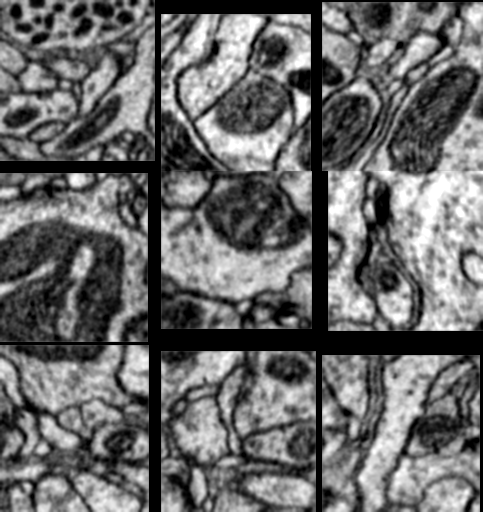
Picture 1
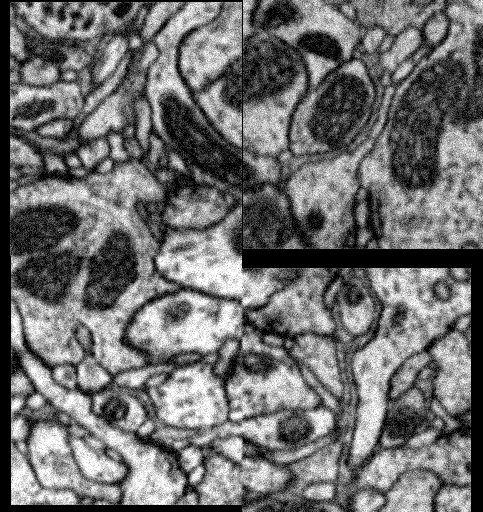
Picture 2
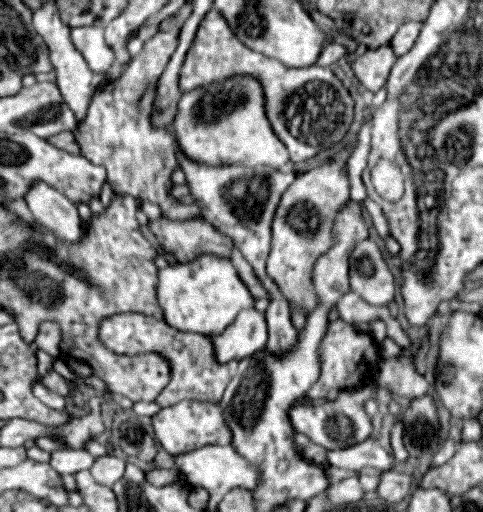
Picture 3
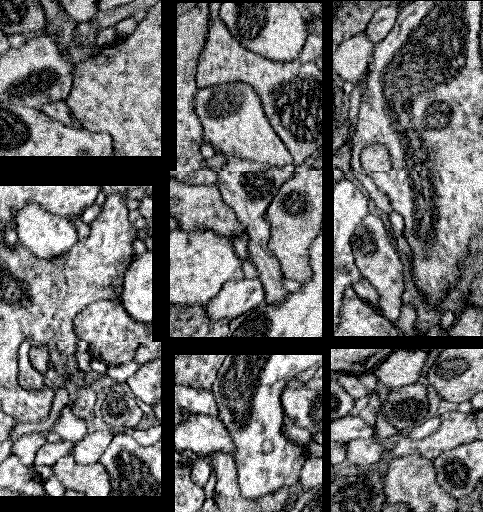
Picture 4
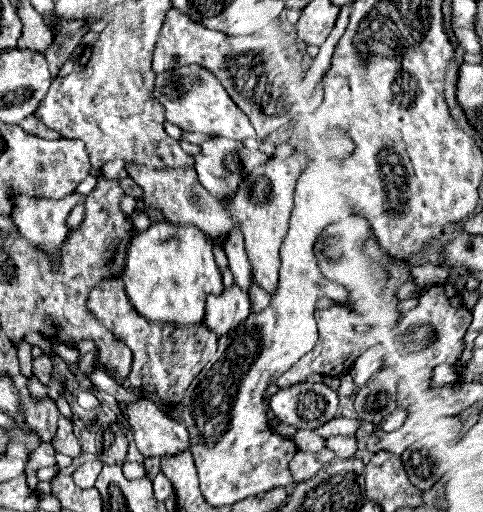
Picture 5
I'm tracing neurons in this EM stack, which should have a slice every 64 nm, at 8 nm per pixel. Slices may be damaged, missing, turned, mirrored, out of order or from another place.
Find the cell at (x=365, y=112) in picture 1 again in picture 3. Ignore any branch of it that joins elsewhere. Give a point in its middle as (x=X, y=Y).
(x=311, y=106)

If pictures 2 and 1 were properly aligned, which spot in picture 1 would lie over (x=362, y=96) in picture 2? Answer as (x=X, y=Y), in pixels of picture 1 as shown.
(x=359, y=111)

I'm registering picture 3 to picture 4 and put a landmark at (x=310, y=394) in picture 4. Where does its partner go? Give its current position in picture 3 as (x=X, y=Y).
(x=322, y=413)

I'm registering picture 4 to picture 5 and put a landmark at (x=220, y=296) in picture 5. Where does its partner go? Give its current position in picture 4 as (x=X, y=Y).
(x=234, y=284)

